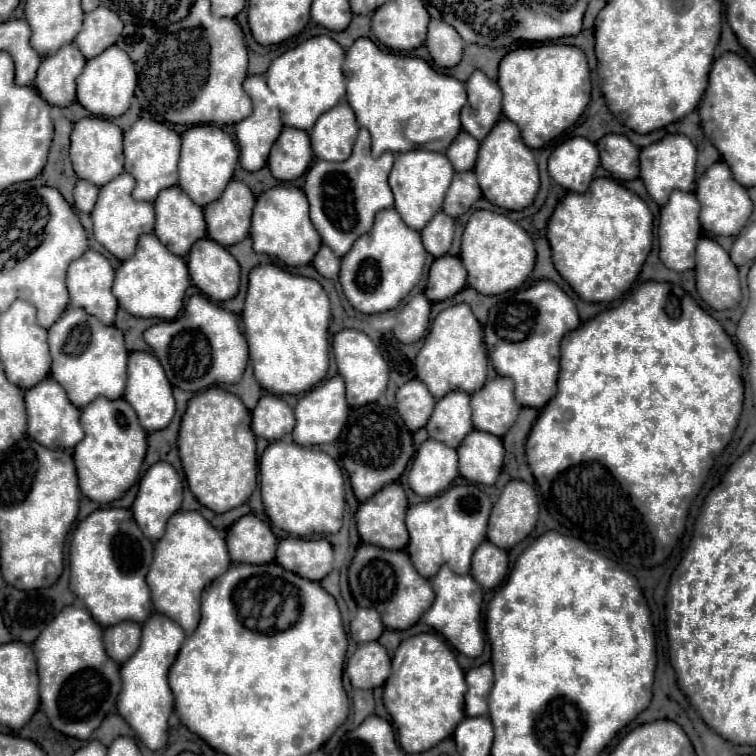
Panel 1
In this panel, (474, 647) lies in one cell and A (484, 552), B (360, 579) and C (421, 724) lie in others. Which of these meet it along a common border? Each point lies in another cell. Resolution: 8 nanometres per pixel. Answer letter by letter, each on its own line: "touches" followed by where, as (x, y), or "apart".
A: touches (476, 581)
B: touches (433, 599)
C: touches (445, 640)

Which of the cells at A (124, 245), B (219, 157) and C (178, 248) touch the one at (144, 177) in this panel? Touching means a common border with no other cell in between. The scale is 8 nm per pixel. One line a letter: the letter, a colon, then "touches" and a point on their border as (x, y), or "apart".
A: touches (133, 189)
B: touches (178, 160)
C: touches (162, 190)

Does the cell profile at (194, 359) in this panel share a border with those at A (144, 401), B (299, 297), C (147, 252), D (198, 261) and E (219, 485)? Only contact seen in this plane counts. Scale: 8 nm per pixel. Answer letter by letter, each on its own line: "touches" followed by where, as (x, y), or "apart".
A: touches (162, 367)
B: touches (245, 339)
C: touches (177, 315)
D: touches (210, 298)
E: touches (209, 387)

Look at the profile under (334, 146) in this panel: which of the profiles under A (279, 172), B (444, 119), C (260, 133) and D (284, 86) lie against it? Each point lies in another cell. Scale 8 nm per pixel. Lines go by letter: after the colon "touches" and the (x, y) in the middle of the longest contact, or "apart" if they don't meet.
A: touches (310, 145)
B: touches (353, 111)
C: apart
D: touches (323, 113)

